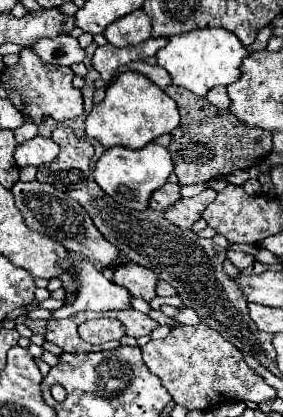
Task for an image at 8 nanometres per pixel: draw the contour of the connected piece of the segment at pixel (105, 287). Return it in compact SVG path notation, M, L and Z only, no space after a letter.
M89 261L73 263L71 271L77 283L77 301L69 307L61 307L53 311L55 319L65 319L79 311L111 311L111 309L127 309L131 301L131 293L127 289L115 285L105 279L99 269L95 269Z

